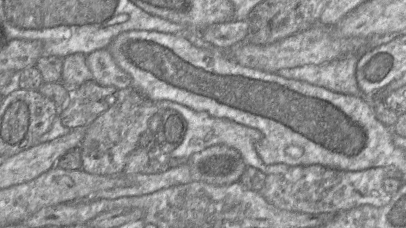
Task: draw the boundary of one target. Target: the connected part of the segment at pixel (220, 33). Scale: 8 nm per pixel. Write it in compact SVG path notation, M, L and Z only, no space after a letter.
M247 20L216 23L202 29L200 34L218 49L229 50L246 40L248 27Z

